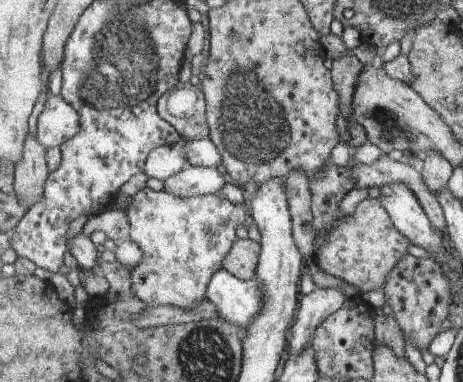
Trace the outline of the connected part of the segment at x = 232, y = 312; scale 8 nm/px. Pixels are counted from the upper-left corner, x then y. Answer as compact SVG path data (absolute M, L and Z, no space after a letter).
M223 267L211 278L207 297L215 303L219 317L240 329L242 341L264 302L260 282L256 277L249 281L239 279Z

